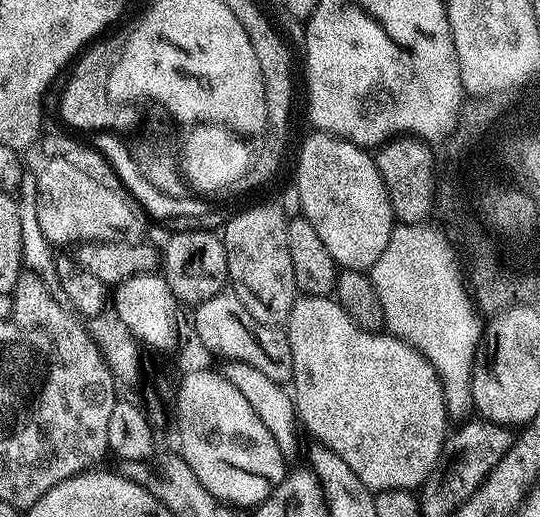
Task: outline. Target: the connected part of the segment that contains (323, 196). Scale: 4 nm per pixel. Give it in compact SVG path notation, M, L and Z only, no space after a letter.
M312 132L312 137L303 141L299 149L299 163L294 166L293 183L299 189L299 208L301 216L317 231L321 243L329 255L333 255L335 264L344 270L370 270L377 259L381 259L381 251L385 251L385 243L389 243L391 230L396 224L395 213L389 203L389 195L383 186L381 175L375 166L375 158L368 150L359 145L349 143L332 133Z

